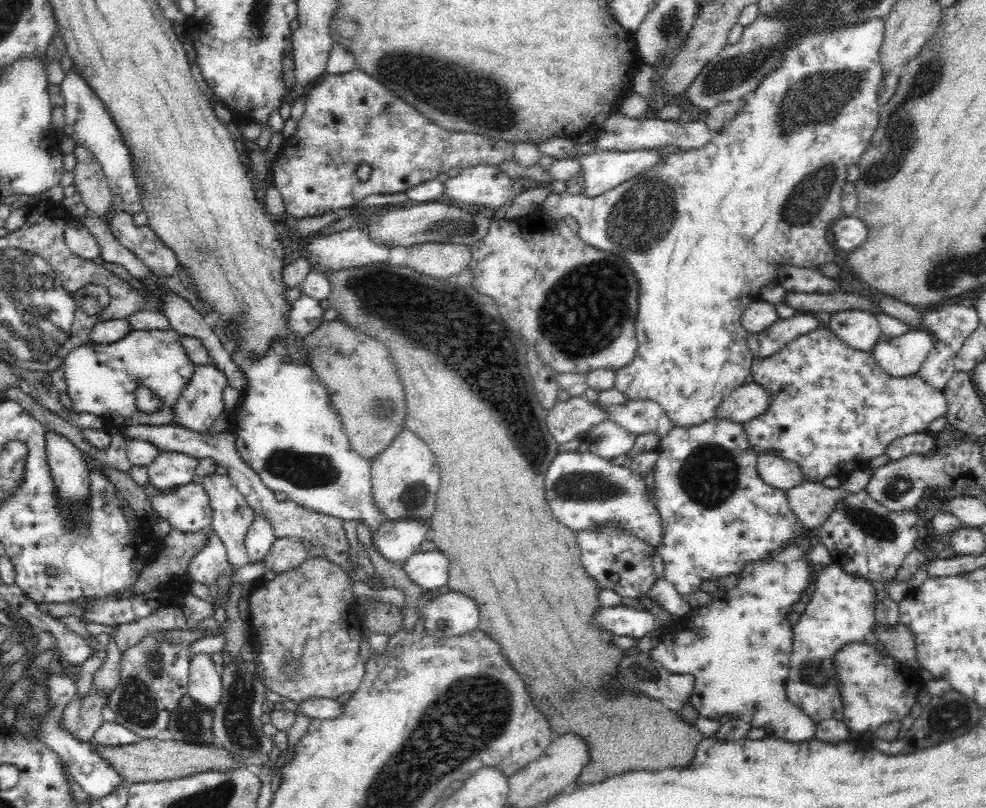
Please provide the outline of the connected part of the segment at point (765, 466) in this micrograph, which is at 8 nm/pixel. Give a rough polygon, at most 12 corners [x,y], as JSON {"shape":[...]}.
{"shape":[[777,452],[757,456],[766,484],[782,491],[805,480],[802,469]]}

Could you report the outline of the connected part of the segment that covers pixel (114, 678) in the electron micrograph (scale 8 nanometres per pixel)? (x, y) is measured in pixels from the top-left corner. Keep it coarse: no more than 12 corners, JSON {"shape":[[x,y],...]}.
{"shape":[[105,646],[103,665],[93,674],[91,688],[109,698],[119,683],[122,652]]}

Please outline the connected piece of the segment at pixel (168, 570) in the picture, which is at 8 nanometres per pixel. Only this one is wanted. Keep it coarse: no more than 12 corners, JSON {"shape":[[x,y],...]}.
{"shape":[[172,529],[143,568],[134,595],[181,579],[210,529]]}

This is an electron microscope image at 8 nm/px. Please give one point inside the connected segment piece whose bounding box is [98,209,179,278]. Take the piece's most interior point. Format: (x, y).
(142, 241)

